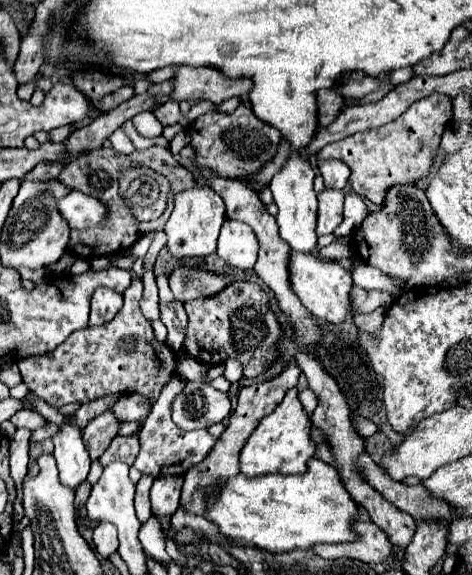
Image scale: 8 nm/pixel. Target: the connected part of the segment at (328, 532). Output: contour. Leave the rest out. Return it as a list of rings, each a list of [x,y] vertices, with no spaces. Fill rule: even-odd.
[[[309,458],[307,472],[297,476],[265,474],[247,478],[237,474],[235,478],[221,478],[205,490],[203,500],[203,518],[213,522],[223,536],[267,552],[289,552],[293,548],[311,550],[315,544],[339,544],[357,538],[357,534],[351,532],[357,506],[335,468],[317,458]]]

